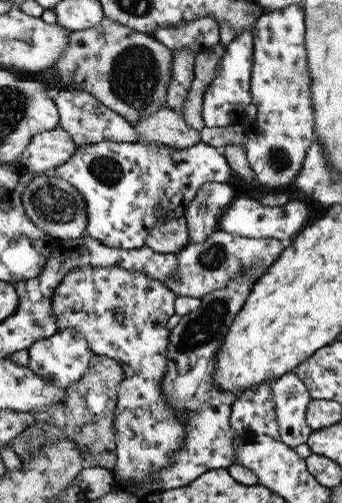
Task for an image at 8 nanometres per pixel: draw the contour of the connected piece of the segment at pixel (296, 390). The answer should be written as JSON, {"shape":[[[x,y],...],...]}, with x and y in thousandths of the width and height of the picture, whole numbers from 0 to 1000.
{"shape":[[[842,740],[792,759],[792,779],[830,883],[860,891],[895,881],[918,861],[898,841],[898,811],[915,793],[898,765],[871,744]]]}

